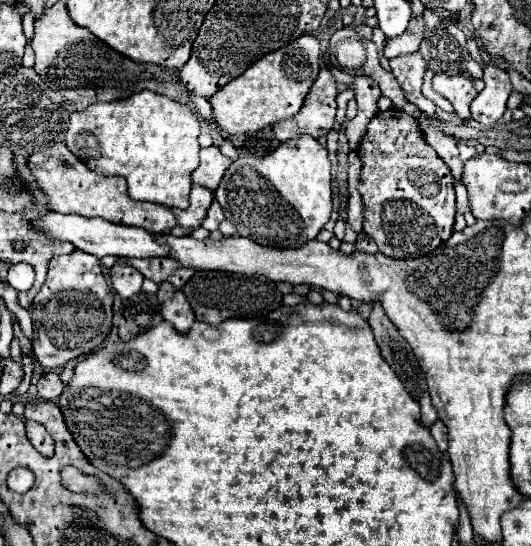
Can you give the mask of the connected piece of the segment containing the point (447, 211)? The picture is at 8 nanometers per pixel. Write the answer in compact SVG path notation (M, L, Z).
M396 107L376 113L358 155L362 161L358 193L364 203L364 233L376 241L380 253L394 259L416 259L452 235L454 181L444 161L426 143L414 117Z

